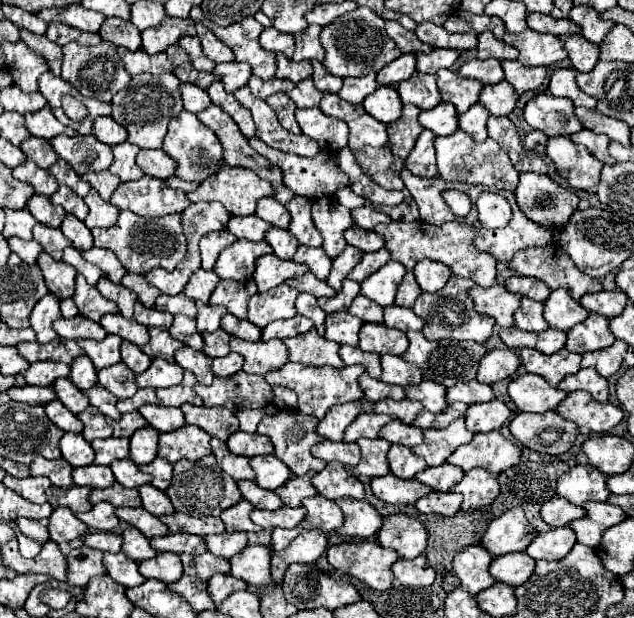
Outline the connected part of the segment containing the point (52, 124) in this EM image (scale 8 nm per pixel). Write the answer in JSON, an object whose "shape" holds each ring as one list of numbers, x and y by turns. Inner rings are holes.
{"shape":[[45,106,45,108,37,110,37,112,27,112,27,114,25,114,25,128,29,130,29,134,39,136,39,138,45,138,45,140,51,140,51,138,55,138,55,136,59,136,59,134,67,134,67,136,77,134,75,130,63,126,63,124,51,114,51,108,49,108,49,106]]}

